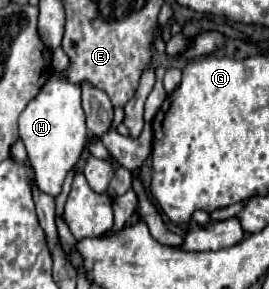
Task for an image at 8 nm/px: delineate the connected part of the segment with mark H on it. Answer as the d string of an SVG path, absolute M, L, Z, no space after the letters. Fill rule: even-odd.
M52 74L38 96L20 114L20 138L26 144L38 188L56 198L62 192L66 174L78 162L88 140L86 118L80 104L80 84L72 84L64 76Z

